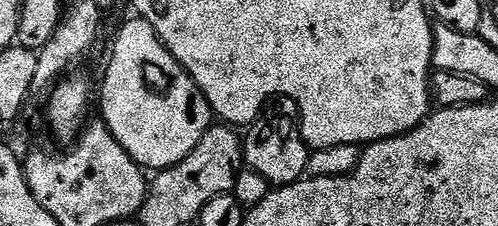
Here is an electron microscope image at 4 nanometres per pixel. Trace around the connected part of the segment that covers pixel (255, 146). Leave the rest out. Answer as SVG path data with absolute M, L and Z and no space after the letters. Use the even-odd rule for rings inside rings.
M277 96L271 99L261 110L259 118L247 127L242 141L247 169L266 176L273 187L289 186L305 177L310 148L300 135L300 109L293 98Z

